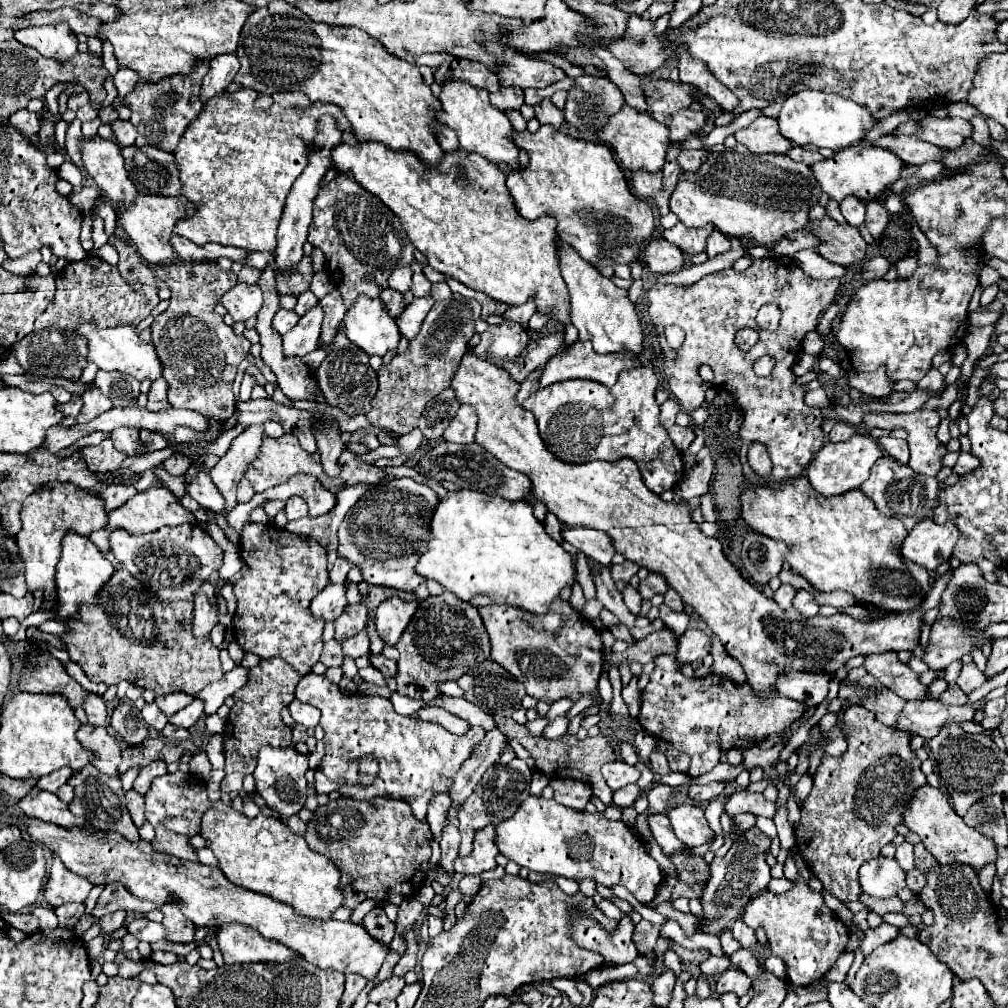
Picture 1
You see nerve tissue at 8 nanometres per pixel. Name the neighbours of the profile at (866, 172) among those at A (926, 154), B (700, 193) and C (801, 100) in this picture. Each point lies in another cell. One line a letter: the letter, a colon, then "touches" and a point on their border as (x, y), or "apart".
A: touches (890, 152)
B: touches (814, 179)
C: touches (843, 148)

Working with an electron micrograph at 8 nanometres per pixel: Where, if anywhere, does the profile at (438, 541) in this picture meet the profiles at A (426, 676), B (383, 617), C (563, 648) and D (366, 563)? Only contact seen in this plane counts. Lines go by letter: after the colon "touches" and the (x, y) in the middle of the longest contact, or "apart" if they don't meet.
A: touches (455, 596)
B: apart
C: touches (536, 613)
D: touches (427, 542)

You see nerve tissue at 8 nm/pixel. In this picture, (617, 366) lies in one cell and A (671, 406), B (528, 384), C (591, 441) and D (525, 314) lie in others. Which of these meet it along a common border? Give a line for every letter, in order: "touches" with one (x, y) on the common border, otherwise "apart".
A: apart
B: touches (540, 377)
C: touches (591, 379)
D: apart

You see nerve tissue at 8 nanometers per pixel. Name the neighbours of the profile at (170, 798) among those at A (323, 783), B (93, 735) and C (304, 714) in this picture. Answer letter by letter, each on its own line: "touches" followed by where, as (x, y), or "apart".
A: apart
B: apart
C: apart

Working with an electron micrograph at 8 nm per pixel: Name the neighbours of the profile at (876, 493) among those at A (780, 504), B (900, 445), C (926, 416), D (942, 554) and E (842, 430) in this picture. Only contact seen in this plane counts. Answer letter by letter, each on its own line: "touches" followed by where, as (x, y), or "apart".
A: touches (882, 512)
B: touches (895, 459)
C: touches (919, 472)
D: touches (918, 521)
E: apart

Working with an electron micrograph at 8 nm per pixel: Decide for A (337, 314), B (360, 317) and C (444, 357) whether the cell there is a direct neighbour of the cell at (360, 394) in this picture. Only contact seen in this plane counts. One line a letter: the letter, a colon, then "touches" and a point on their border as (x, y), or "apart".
A: touches (335, 336)
B: touches (354, 343)
C: touches (374, 395)

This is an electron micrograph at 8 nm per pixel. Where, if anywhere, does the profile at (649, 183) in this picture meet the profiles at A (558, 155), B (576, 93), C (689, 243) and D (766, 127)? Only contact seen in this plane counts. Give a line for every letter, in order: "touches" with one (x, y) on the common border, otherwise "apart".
A: touches (633, 191)
B: apart
C: apart
D: apart

